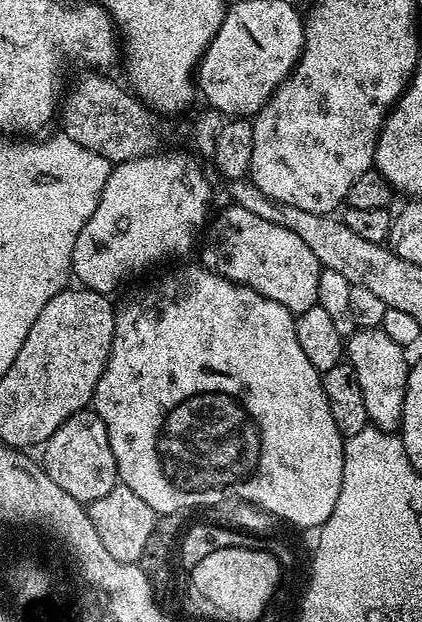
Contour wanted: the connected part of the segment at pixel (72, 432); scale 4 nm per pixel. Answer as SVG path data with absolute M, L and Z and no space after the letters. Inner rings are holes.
M94 410L75 412L54 434L48 443L43 445L44 460L42 467L70 498L79 500L87 506L93 504L98 498L110 494L118 483L114 450L110 450L110 434L106 434L106 422Z

